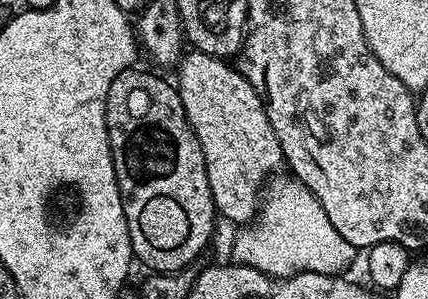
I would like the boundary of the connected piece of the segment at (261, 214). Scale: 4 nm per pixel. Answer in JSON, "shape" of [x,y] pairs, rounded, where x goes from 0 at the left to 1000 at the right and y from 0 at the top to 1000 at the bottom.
{"shape":[[[643,585],[619,619],[593,732],[558,773],[565,779],[547,803],[544,866],[652,930],[703,910],[745,910],[769,923],[806,913],[806,896],[832,856],[832,833],[794,796],[741,662],[685,585],[659,585]]]}

